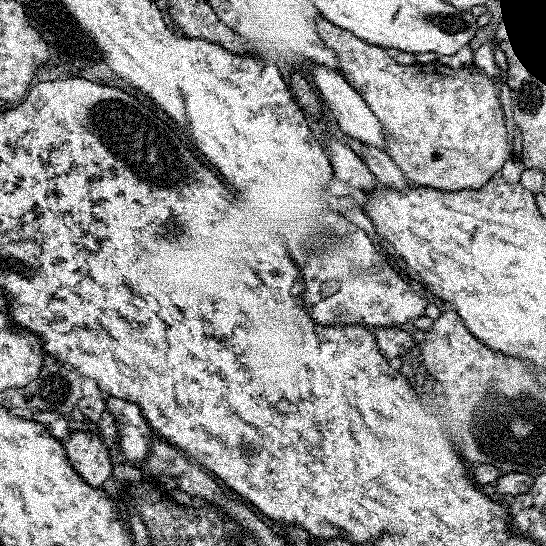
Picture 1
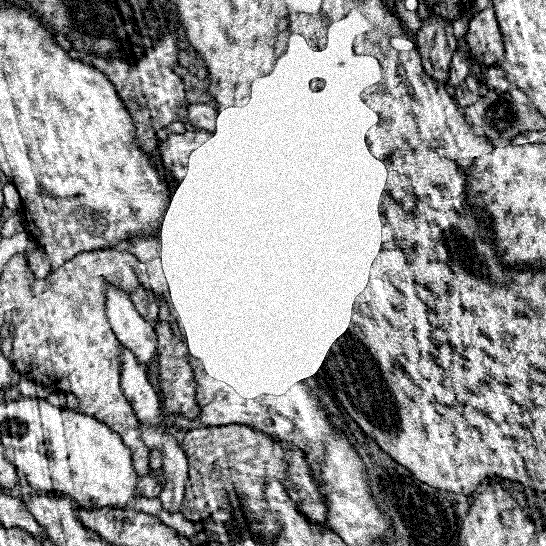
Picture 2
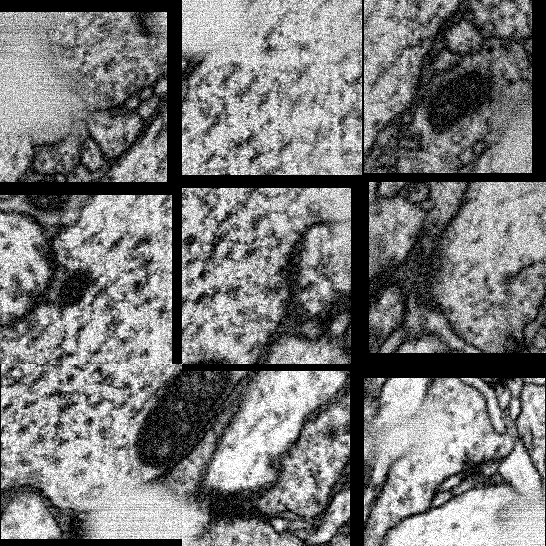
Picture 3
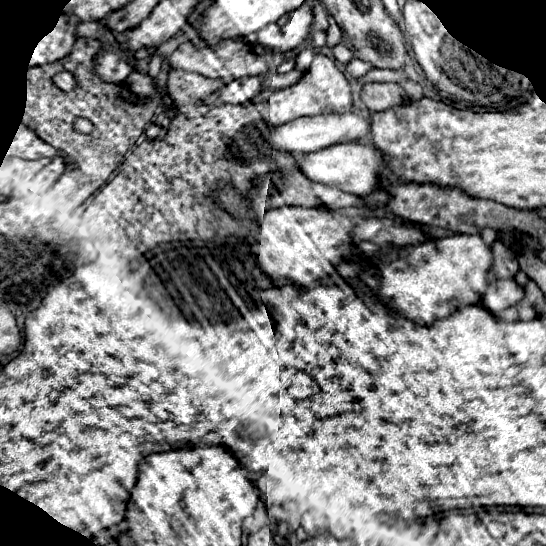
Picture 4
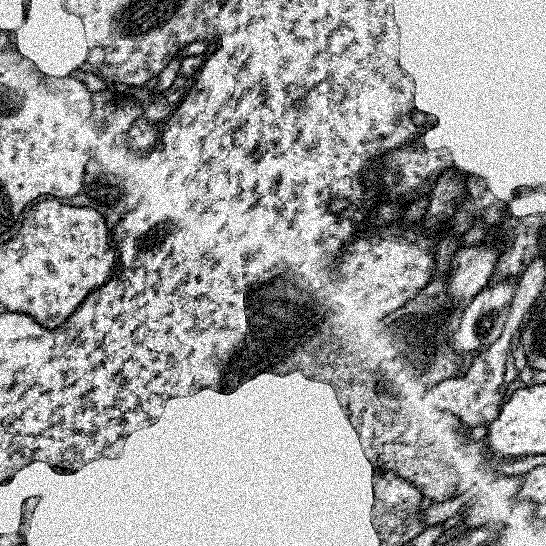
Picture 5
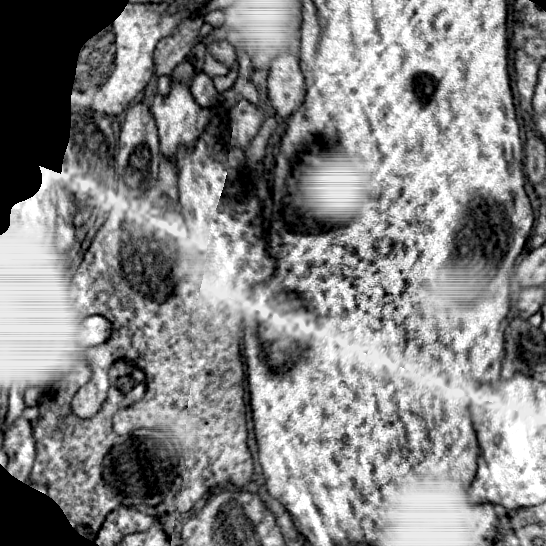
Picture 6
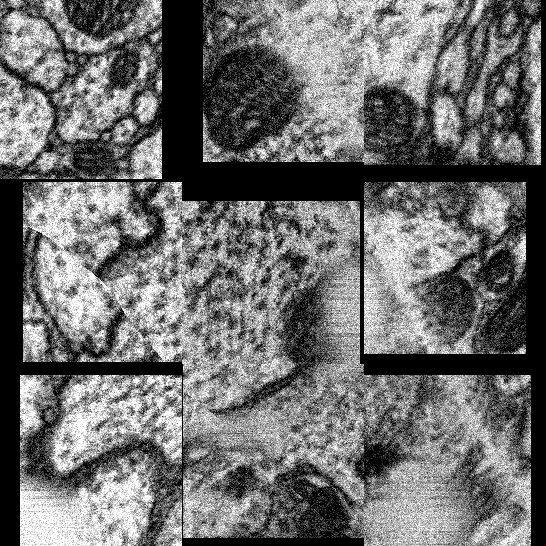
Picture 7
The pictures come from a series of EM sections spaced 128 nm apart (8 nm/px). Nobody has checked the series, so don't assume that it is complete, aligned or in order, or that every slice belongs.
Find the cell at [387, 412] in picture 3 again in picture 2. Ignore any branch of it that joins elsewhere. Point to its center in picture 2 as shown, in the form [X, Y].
[129, 331]

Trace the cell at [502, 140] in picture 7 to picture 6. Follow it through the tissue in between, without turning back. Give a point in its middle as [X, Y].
[223, 52]

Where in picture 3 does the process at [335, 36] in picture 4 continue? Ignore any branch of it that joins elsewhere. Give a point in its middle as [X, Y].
[457, 431]

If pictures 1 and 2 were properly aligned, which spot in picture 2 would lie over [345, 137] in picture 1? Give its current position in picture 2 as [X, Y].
[157, 335]

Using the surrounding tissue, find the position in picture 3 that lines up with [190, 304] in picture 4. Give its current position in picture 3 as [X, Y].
[180, 401]

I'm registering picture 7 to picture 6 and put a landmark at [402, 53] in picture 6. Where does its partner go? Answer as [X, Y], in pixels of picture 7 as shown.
[366, 6]

